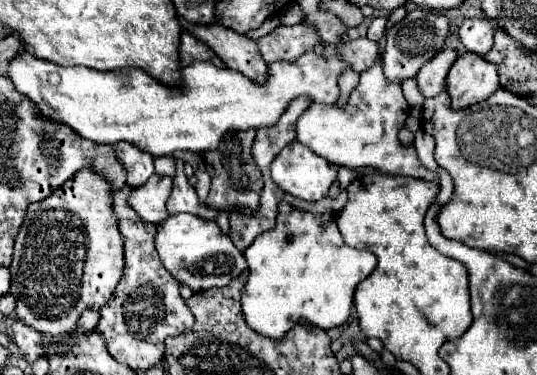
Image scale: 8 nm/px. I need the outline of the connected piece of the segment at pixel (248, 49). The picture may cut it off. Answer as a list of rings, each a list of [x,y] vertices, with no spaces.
[[[181,20],[181,24],[195,38],[211,46],[211,50],[227,64],[227,68],[241,72],[255,84],[263,84],[267,80],[269,64],[263,60],[257,42],[253,42],[245,34],[237,34],[235,30],[229,30],[221,24],[195,26],[185,20]]]

